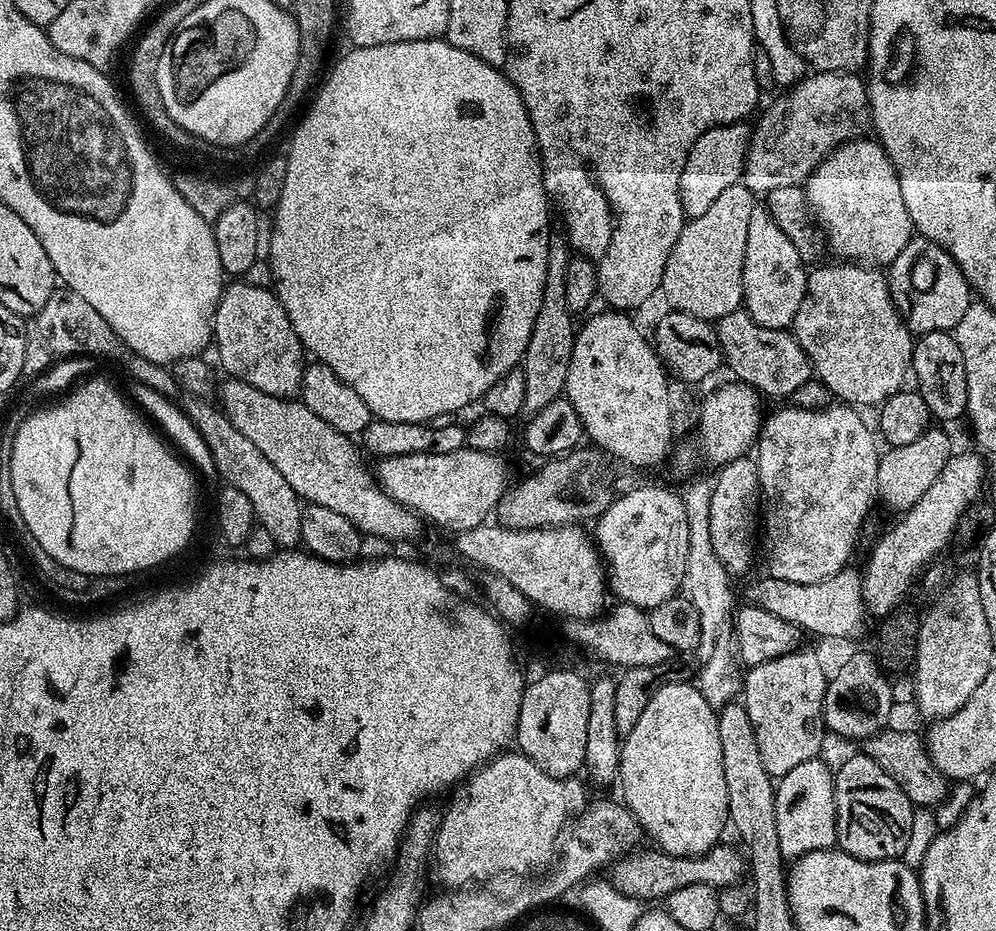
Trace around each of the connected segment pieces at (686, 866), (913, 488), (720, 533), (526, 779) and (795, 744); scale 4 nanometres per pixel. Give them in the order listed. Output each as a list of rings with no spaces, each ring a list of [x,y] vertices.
[[[721,842],[700,856],[672,856],[659,850],[633,850],[611,865],[610,883],[622,894],[641,902],[667,901],[668,896],[674,894],[674,890],[682,890],[682,886],[705,884],[717,890],[729,888],[731,884],[741,883],[740,875],[743,872],[745,875],[746,860],[741,853],[739,856],[734,849],[727,848],[726,844]]]
[[[929,428],[913,443],[896,448],[891,447],[886,451],[881,455],[878,464],[877,497],[886,507],[896,511],[896,514],[903,514],[911,509],[922,495],[926,494],[931,483],[942,472],[942,467],[954,454],[954,447],[952,448],[952,442],[944,431]]]
[[[745,458],[723,465],[712,484],[710,498],[710,542],[714,542],[714,554],[722,558],[722,566],[733,577],[739,578],[752,568],[758,540],[758,513],[762,508],[760,479],[755,459]]]
[[[501,754],[471,773],[455,789],[456,797],[449,802],[448,809],[443,809],[440,817],[440,831],[434,841],[434,856],[440,859],[445,874],[457,880],[460,886],[467,885],[468,879],[476,873],[544,859],[545,847],[552,839],[552,831],[560,823],[564,807],[569,805],[566,794],[573,790],[571,783],[546,775],[533,760],[523,754],[508,755]]]
[[[797,650],[774,658],[765,664],[758,664],[747,669],[742,689],[742,703],[750,714],[754,726],[754,738],[758,738],[758,754],[762,754],[762,766],[766,766],[768,775],[779,778],[790,774],[794,766],[810,762],[821,755],[820,747],[824,744],[826,729],[824,726],[824,695],[828,689],[829,677],[824,676],[820,660],[812,652]]]

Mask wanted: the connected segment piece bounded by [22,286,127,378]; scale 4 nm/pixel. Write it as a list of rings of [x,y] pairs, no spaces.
[[[63,286],[57,287],[42,310],[27,321],[25,336],[27,344],[22,374],[28,378],[38,376],[58,359],[75,356],[97,358],[104,355],[121,359],[127,353],[127,348],[102,314],[86,298]]]

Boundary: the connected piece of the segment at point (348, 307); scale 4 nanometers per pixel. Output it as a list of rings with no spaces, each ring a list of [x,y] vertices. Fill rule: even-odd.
[[[437,38],[434,40],[411,40],[410,42],[398,42],[397,44],[383,44],[382,46],[370,46],[369,48],[353,47],[332,68],[328,81],[320,88],[316,101],[308,108],[304,121],[296,128],[292,136],[292,145],[286,149],[288,165],[286,166],[286,186],[282,186],[282,198],[276,203],[274,215],[276,221],[272,224],[272,241],[267,241],[266,256],[272,259],[272,280],[276,297],[282,302],[286,314],[290,318],[290,326],[294,326],[294,334],[298,334],[304,351],[309,357],[315,358],[319,363],[330,366],[362,402],[372,411],[373,417],[378,420],[390,422],[410,422],[411,424],[423,424],[438,414],[459,413],[460,408],[467,404],[479,401],[512,368],[517,367],[524,359],[524,351],[530,342],[530,334],[534,330],[534,318],[538,318],[538,306],[542,306],[542,290],[546,282],[546,266],[548,265],[548,208],[550,212],[550,197],[544,189],[544,167],[540,165],[540,147],[536,144],[536,135],[532,129],[532,123],[528,117],[526,106],[518,94],[518,90],[508,81],[507,76],[499,68],[492,68],[482,58],[474,58],[466,50],[458,50],[458,46],[449,44],[447,39]]]

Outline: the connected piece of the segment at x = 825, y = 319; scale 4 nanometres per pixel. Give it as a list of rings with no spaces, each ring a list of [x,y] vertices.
[[[855,262],[832,263],[836,264],[828,264],[825,268],[816,266],[808,272],[806,294],[802,306],[798,306],[791,331],[808,356],[815,379],[820,379],[840,399],[837,401],[848,406],[879,406],[905,387],[904,379],[909,379],[912,367],[914,336],[894,306],[883,271]]]

